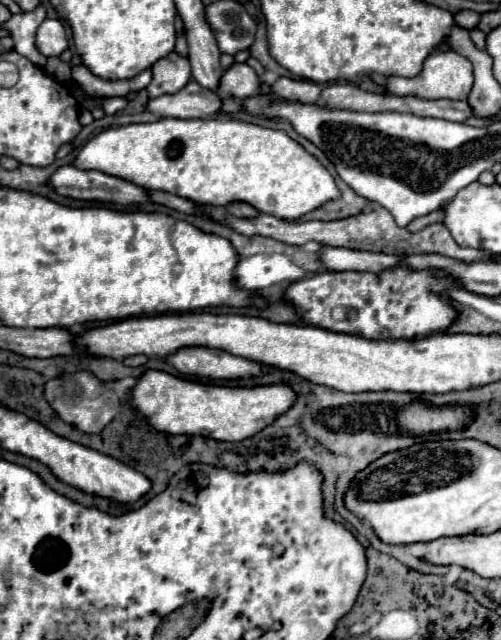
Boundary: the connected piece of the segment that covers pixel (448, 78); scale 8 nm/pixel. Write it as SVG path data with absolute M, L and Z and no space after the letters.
M435 52L431 54L425 64L423 64L423 72L415 78L401 78L401 76L393 76L387 80L387 92L389 94L397 94L397 96L419 96L423 100L439 100L439 98L449 98L449 100L467 100L469 92L473 88L473 68L471 62L453 52Z

